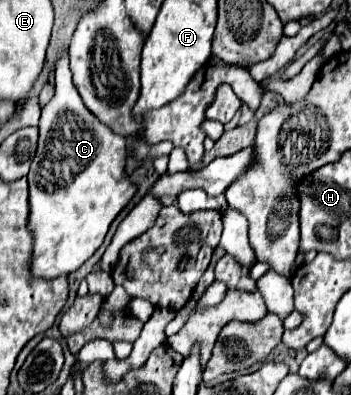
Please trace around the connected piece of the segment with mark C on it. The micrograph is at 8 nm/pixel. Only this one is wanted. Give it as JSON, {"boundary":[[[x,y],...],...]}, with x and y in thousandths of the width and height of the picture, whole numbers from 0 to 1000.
{"boundary":[[[194,129],[160,154],[160,235],[120,271],[108,311],[108,377],[103,397],[85,413],[80,468],[85,468],[85,554],[80,575],[97,590],[97,641],[91,641],[91,691],[120,706],[154,706],[165,696],[194,696],[217,686],[268,635],[296,615],[313,565],[336,539],[376,509],[387,468],[359,443],[359,397],[365,367],[348,342],[319,337],[291,316],[222,246],[222,230],[205,215],[194,175]]]}

